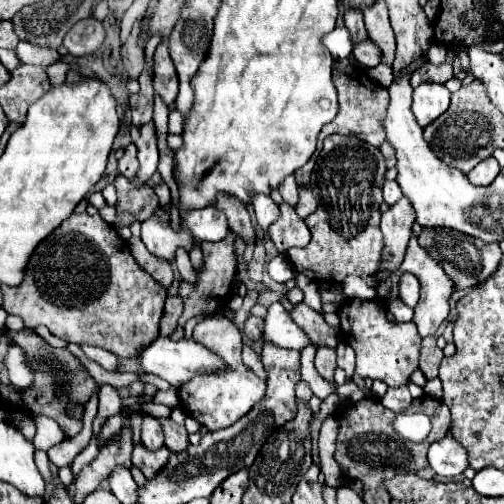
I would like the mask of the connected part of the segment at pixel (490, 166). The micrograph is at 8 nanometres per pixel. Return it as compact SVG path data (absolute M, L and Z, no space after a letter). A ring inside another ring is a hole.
M491 156L489 160L483 160L481 164L477 164L467 176L469 176L469 182L475 186L489 186L497 174L499 174L499 164Z

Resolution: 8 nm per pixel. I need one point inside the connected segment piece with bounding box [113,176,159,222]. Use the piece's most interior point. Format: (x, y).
(142, 201)

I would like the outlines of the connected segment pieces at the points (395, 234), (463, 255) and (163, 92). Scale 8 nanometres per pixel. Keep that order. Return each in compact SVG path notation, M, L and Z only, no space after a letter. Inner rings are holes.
M401 198L397 204L389 206L387 212L381 214L381 232L383 232L383 256L381 268L375 274L377 282L387 280L399 266L405 256L407 242L411 238L411 224L415 222L413 206L407 198Z
M423 228L419 236L419 244L445 268L445 272L449 272L451 280L455 282L455 290L467 290L485 282L497 270L503 258L497 242L491 244L477 242L477 238L465 236L461 232L453 232L449 228Z
M159 44L153 56L153 66L155 66L155 80L153 80L153 88L155 92L167 102L175 102L177 92L179 92L179 80L177 80L177 72L175 66L171 62L171 56L167 52L165 44Z

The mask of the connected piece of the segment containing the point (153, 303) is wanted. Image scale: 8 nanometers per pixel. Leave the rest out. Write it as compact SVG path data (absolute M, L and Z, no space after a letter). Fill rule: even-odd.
M71 214L49 238L45 238L33 252L25 280L19 286L1 286L3 310L23 318L27 328L47 326L51 334L65 342L99 346L119 358L137 358L137 352L159 336L159 320L163 316L163 302L167 290L161 288L151 274L135 262L129 244L107 224L99 214Z

